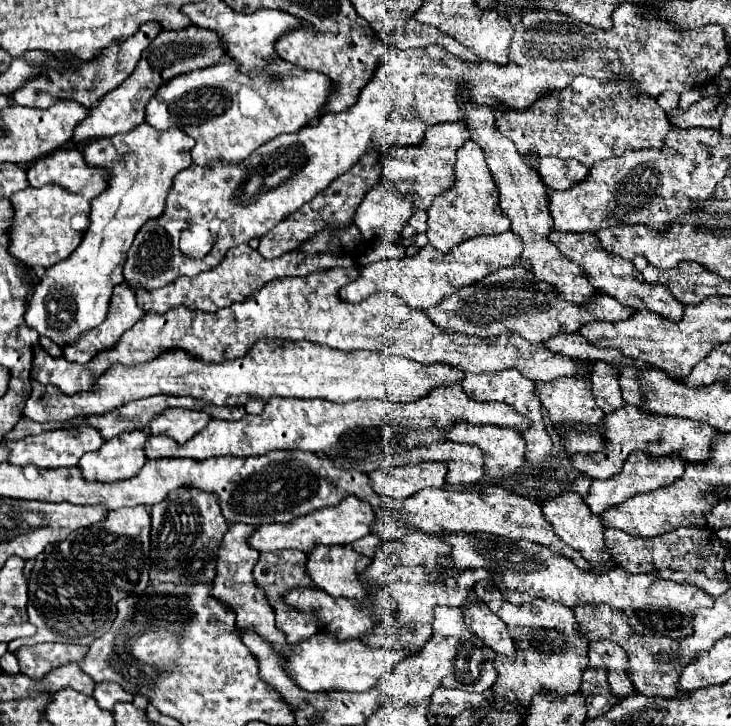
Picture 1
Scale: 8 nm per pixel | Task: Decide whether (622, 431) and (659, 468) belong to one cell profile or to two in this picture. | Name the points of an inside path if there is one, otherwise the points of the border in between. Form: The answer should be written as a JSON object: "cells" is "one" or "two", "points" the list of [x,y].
{"cells":"two","points":[[612,477],[621,472],[623,465],[630,458],[631,453],[634,452],[647,454],[648,458],[678,457],[683,459],[686,464]]}

